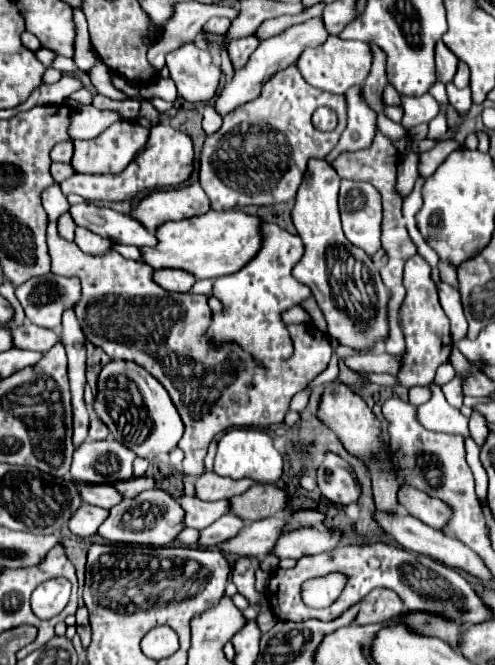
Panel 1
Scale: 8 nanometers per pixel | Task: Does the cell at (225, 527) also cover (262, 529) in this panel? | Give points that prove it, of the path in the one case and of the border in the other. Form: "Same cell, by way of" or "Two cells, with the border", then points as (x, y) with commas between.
Two cells, with the border (215, 548), (220, 542), (223, 542), (225, 539), (231, 538), (233, 535), (236, 535), (237, 531), (240, 531), (241, 527), (245, 526), (245, 523)

